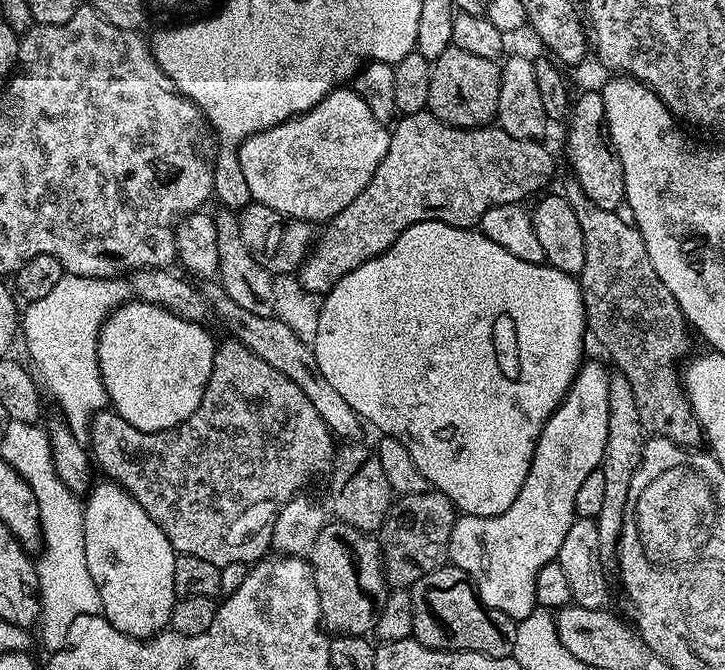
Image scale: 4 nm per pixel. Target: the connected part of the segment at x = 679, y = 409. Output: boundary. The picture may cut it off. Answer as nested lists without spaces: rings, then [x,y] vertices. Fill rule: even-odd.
[[[565,180],[562,195],[578,218],[585,242],[585,265],[578,279],[587,331],[616,363],[615,371],[627,378],[645,433],[691,449],[701,443],[702,433],[678,375],[678,365],[689,355],[690,325],[674,294],[658,278],[635,224],[622,222],[616,212],[594,206],[576,180]]]

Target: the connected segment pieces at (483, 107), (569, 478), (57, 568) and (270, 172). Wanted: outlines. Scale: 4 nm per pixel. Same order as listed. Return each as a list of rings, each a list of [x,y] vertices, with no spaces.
[[[458,47],[446,50],[438,59],[432,61],[432,73],[430,74],[430,98],[427,111],[444,124],[452,128],[479,128],[487,125],[495,117],[498,106],[498,90],[500,89],[501,65],[490,58],[478,58],[478,54],[470,54]]]
[[[590,360],[581,363],[574,382],[568,387],[564,401],[554,410],[546,426],[542,426],[542,434],[536,443],[536,453],[526,474],[526,482],[522,482],[522,490],[510,506],[510,510],[506,510],[501,516],[457,515],[456,524],[450,534],[448,560],[466,573],[475,587],[476,595],[486,607],[502,610],[502,614],[517,622],[536,611],[538,574],[542,566],[553,563],[559,557],[562,538],[566,538],[566,530],[570,530],[570,526],[578,518],[574,506],[574,498],[578,498],[578,486],[582,486],[586,474],[599,469],[606,450],[610,372],[598,361]]]
[[[44,512],[40,519],[40,530],[42,533],[42,544],[44,553],[40,560],[35,561],[36,577],[40,580],[40,640],[48,647],[55,650],[63,644],[66,634],[70,630],[70,622],[82,614],[101,615],[100,591],[96,589],[94,578],[90,578],[90,570],[86,566],[86,554],[84,553],[84,514],[72,516],[72,512]]]
[[[341,86],[304,115],[246,138],[235,153],[248,195],[255,203],[270,206],[270,210],[290,220],[327,222],[366,190],[370,178],[374,178],[374,170],[378,170],[382,158],[386,158],[389,135],[389,129],[370,114],[370,106],[366,106],[360,95],[351,87]]]

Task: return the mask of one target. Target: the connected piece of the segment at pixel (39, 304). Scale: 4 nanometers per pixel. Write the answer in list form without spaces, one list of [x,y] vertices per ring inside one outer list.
[[[65,273],[62,279],[59,279],[57,284],[54,285],[53,290],[50,290],[49,294],[38,300],[31,301],[25,308],[27,308],[25,314],[22,314],[22,328],[30,334],[32,340],[32,348],[30,350],[31,356],[38,362],[39,368],[36,369],[39,381],[43,386],[43,389],[54,398],[55,402],[58,403],[59,408],[62,410],[64,416],[63,421],[66,423],[72,433],[77,438],[82,438],[87,435],[89,424],[91,423],[92,417],[99,411],[103,411],[107,407],[107,396],[105,394],[105,386],[101,380],[100,364],[97,362],[97,338],[100,336],[100,328],[106,321],[108,314],[115,308],[119,308],[121,304],[128,303],[133,297],[134,291],[131,286],[131,281],[125,277],[85,277],[78,275],[70,275]]]

